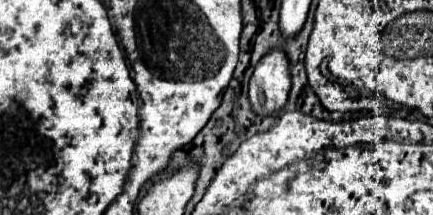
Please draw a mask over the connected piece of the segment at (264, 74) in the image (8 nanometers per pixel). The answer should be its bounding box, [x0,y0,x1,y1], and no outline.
[250,49,290,113]

